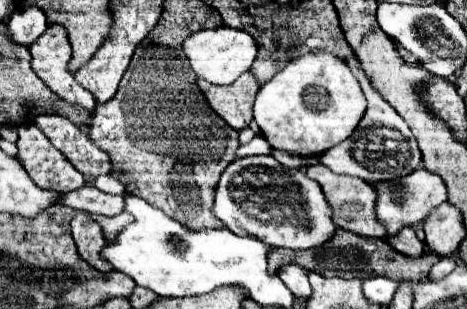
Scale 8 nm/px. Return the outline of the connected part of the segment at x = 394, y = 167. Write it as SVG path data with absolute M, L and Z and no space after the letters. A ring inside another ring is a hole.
M348 60L348 66L356 74L356 78L366 94L368 110L348 140L330 148L330 152L322 154L322 164L328 166L336 174L356 176L356 178L362 178L370 184L388 182L394 178L408 176L410 172L414 172L422 164L422 154L418 152L418 144L416 144L412 130L408 128L404 118L392 106L388 106L388 102L372 88L372 84L368 82L360 64L356 60L354 62Z

